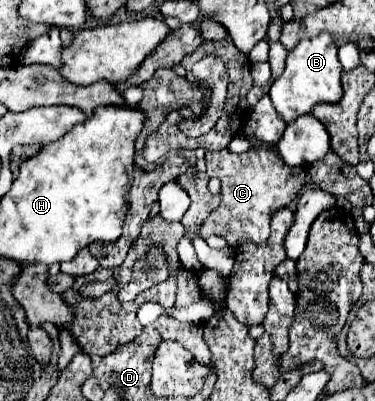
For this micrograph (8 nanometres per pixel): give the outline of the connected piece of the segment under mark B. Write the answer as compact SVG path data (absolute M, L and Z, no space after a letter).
M320 34L316 38L298 42L298 46L288 52L284 72L274 80L270 88L270 98L278 116L284 122L294 122L294 118L310 112L314 104L338 102L342 98L340 74L342 66L338 60L338 46L328 34Z

